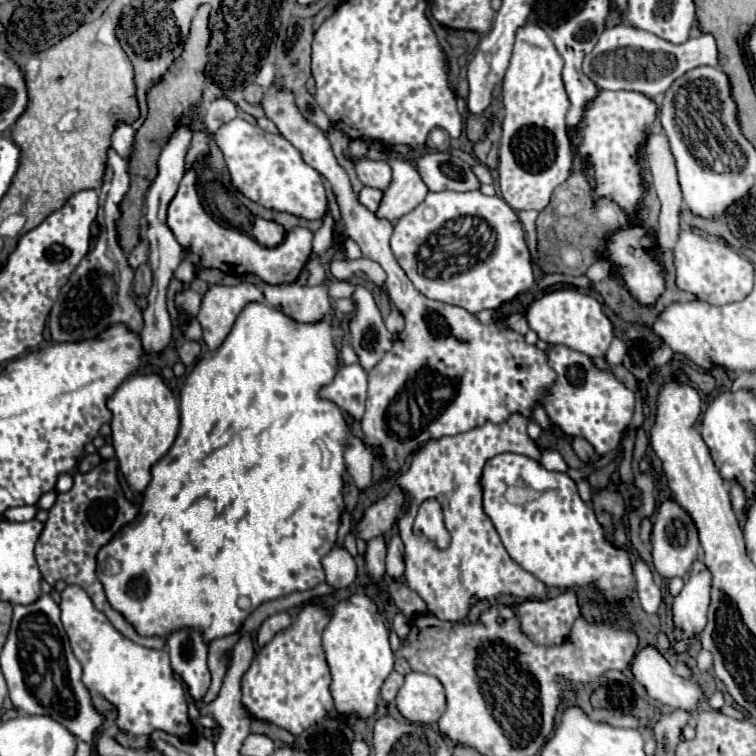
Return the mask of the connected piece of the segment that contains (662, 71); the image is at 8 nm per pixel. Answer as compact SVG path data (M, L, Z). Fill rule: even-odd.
M617 24L605 28L593 52L585 58L583 72L603 90L639 92L653 98L665 92L675 78L697 66L719 66L719 52L711 34L689 38L683 44L671 44L651 32L631 28L631 24Z

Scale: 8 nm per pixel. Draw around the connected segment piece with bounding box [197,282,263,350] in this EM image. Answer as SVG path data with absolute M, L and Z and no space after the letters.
M241 282L237 286L209 286L197 314L197 322L203 328L203 340L209 350L217 350L223 344L235 324L235 318L249 302L263 302L263 294L255 284Z

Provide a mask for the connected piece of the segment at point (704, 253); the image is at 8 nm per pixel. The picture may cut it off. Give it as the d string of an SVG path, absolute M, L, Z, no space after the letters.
M691 228L679 232L679 240L673 248L675 286L685 292L693 292L699 300L709 304L731 304L745 300L755 284L755 266L743 258L735 248L703 238Z

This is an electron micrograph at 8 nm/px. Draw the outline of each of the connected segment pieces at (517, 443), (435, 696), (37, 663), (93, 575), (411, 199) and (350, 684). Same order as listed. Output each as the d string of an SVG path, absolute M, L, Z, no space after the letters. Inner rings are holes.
M515 414L503 424L487 422L457 436L431 440L413 454L411 468L397 478L411 498L405 516L399 520L399 532L405 544L405 580L407 586L425 600L429 612L441 620L461 620L471 604L495 604L501 596L517 596L521 600L547 598L549 588L511 560L495 532L495 526L483 512L483 486L479 484L483 478L483 466L491 456L499 456L503 452L523 454L531 460L541 458L537 444L527 436L527 418ZM429 498L437 500L443 508L445 528L451 534L451 542L445 550L435 548L427 536L413 530L415 512L419 512L419 506Z
M409 672L405 676L405 684L397 692L397 708L409 722L437 722L445 712L443 684L431 674Z
M43 594L35 604L15 606L11 632L1 652L1 670L7 680L9 698L17 710L49 716L79 740L93 740L95 730L103 724L103 716L93 708L89 690L81 682L81 664L71 652L59 620L59 606L51 596Z
M103 460L87 474L79 474L79 472L73 474L73 480L75 480L73 488L65 494L59 494L57 502L49 510L49 518L35 546L35 558L45 582L53 586L57 580L63 580L67 584L81 586L93 600L95 608L101 610L123 636L127 636L129 640L141 646L161 650L165 646L165 640L161 636L139 636L137 630L125 620L125 616L115 608L111 608L111 604L105 598L103 584L97 578L99 548L103 548L103 544L109 544L115 538L115 534L123 526L133 522L137 516L137 508L125 498L115 472L117 472L117 462Z
M393 156L389 158L389 164L393 168L393 182L383 192L383 202L377 210L377 216L387 220L397 220L409 214L413 208L417 208L425 200L429 190L423 184L419 170L415 168L413 162Z
M351 594L347 600L341 600L329 618L329 624L323 630L323 650L327 656L327 664L331 668L331 694L335 700L335 708L341 714L359 714L363 718L369 718L375 708L377 708L377 698L379 698L379 688L385 682L385 678L393 670L393 650L389 646L389 630L383 622L383 616L377 608L377 604L367 596L367 594Z

